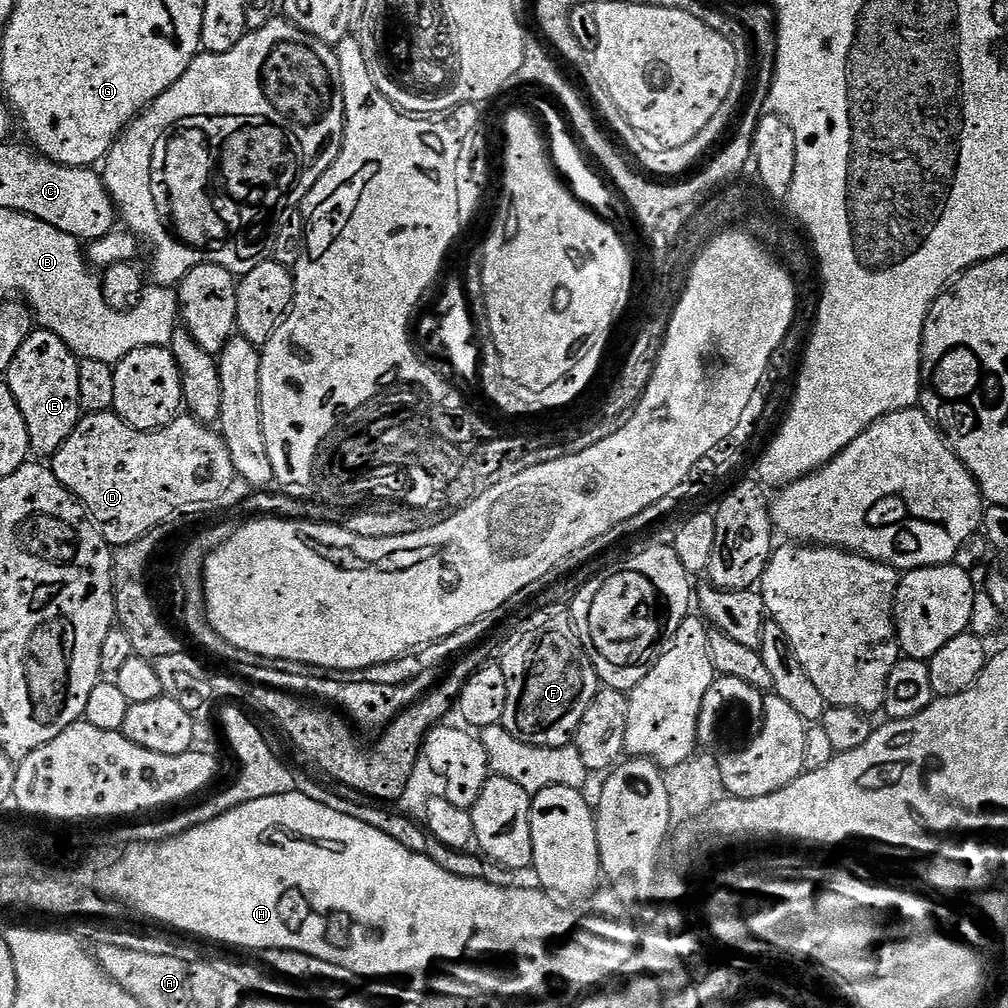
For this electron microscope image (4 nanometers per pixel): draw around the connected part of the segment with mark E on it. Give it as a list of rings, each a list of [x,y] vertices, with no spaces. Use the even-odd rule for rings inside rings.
[[[37,327],[20,345],[17,356],[10,362],[6,373],[6,383],[8,389],[14,394],[14,402],[18,402],[18,410],[22,410],[22,418],[26,418],[26,434],[28,435],[28,447],[37,457],[51,458],[55,452],[70,438],[74,426],[78,426],[82,409],[78,398],[78,366],[80,360],[58,338],[58,334],[48,331],[47,328]]]

